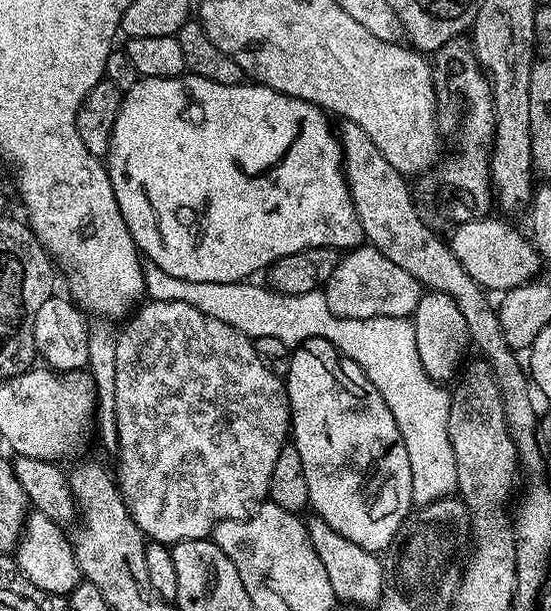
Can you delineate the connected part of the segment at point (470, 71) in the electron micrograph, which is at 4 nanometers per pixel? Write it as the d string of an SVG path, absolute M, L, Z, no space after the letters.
M452 40L432 57L436 109L441 124L454 129L458 150L447 165L439 164L421 174L412 185L414 206L418 208L420 219L435 231L442 231L445 225L453 227L487 216L492 209L490 150L494 143L494 100L490 80L479 67L473 48L462 43Z

